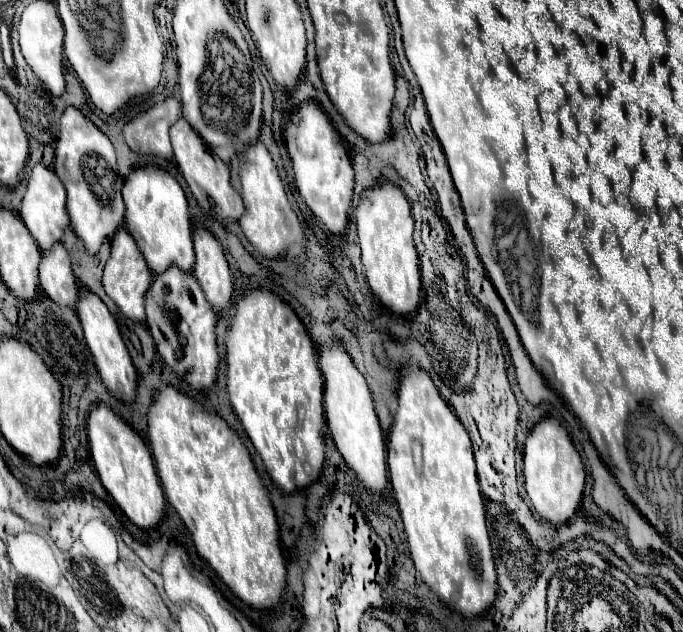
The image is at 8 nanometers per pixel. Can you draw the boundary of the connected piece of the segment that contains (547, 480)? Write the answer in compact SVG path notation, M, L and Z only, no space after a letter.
M555 418L539 422L525 440L523 484L537 514L549 524L559 526L575 516L585 486L585 468L569 434Z

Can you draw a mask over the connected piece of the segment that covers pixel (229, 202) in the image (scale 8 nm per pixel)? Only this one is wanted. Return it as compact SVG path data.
M183 118L171 126L169 138L171 138L173 152L175 152L175 162L181 170L193 198L197 200L199 208L215 220L227 220L227 218L239 220L245 206L241 204L241 196L231 186L229 166L225 162L217 160L217 156L213 156L213 152L209 152L209 146L201 140L201 136L197 136L197 132L193 132L193 128Z

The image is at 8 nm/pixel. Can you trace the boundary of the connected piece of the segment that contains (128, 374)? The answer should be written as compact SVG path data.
M81 288L81 294L79 294L79 302L77 302L77 316L83 324L83 334L85 334L85 340L87 340L87 346L93 354L93 360L95 360L95 368L103 380L103 384L107 386L107 390L121 402L129 404L135 400L135 386L137 386L137 370L133 368L133 362L131 362L131 356L127 352L127 346L121 338L121 332L117 328L117 322L115 318L111 316L111 312L107 310L107 306L97 298L93 296L93 292Z

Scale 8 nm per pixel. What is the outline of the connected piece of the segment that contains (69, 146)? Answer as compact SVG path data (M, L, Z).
M69 106L61 116L53 170L67 190L67 212L75 234L85 244L89 254L97 252L99 246L113 238L117 228L123 224L125 204L121 198L121 188L125 180L117 172L111 140L77 108Z

